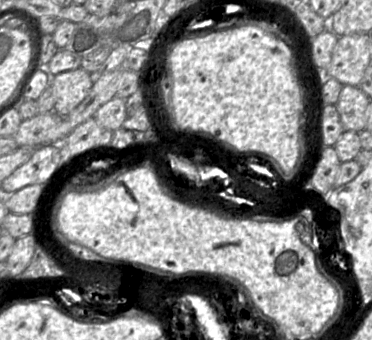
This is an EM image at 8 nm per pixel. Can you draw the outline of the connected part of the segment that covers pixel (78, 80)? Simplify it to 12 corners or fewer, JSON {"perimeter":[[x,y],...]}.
{"perimeter":[[81,67],[52,76],[54,112],[69,115],[94,76]]}

